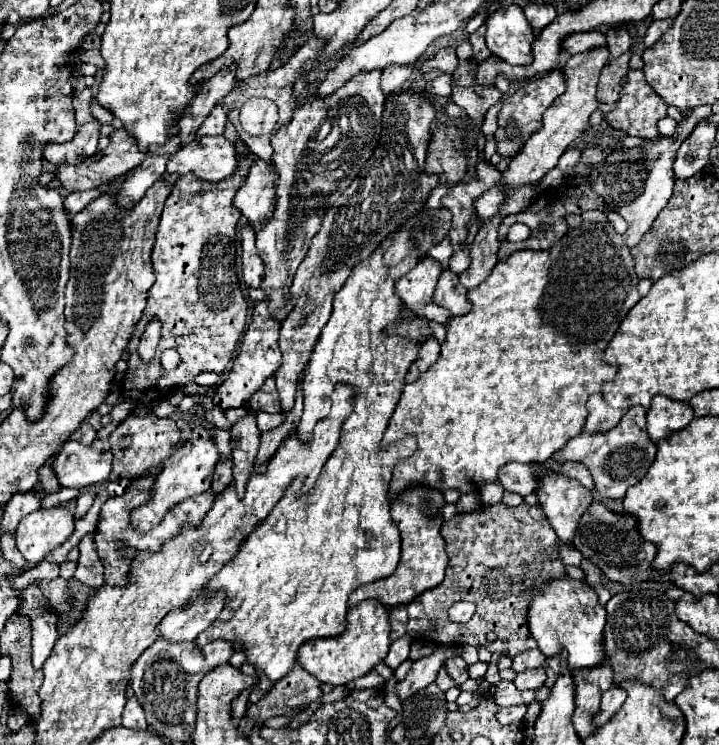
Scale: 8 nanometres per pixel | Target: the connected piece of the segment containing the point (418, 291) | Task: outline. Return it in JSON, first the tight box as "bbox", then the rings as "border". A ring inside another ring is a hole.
{"bbox":[396,257,440,315],"border":[[[422,257],[412,271],[408,271],[404,277],[396,281],[396,295],[412,313],[420,315],[422,309],[428,303],[432,303],[432,293],[440,273],[440,261],[432,257]]]}

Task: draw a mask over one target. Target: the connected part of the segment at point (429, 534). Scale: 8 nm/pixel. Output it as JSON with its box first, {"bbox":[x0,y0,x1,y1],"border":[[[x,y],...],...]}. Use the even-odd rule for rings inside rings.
{"bbox":[366,487,448,607],"border":[[[414,487],[392,501],[390,513],[396,527],[400,529],[402,555],[396,571],[388,579],[380,579],[376,583],[366,585],[368,597],[380,601],[386,607],[396,607],[412,601],[414,597],[432,587],[438,587],[444,581],[448,555],[444,551],[444,539],[440,535],[442,507],[444,507],[442,493],[430,487]]]}

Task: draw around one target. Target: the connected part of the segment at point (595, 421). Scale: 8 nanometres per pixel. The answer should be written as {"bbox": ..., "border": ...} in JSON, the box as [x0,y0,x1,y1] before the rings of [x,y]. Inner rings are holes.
{"bbox":[582,393,624,433],"border":[[[596,393],[588,399],[588,417],[586,417],[582,431],[584,433],[606,433],[622,419],[622,415],[624,415],[622,409],[612,409],[610,405],[604,403],[602,395]]]}

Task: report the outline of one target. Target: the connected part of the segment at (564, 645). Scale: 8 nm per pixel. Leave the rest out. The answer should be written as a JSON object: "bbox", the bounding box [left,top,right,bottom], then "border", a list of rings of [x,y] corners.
{"bbox":[528,579,606,669],"border":[[[554,579],[548,585],[542,585],[534,591],[532,603],[528,607],[528,625],[534,635],[538,649],[546,657],[556,657],[562,651],[568,653],[568,667],[574,669],[590,669],[598,667],[606,659],[604,651],[604,631],[606,609],[598,603],[598,595],[584,581],[576,579]]]}

